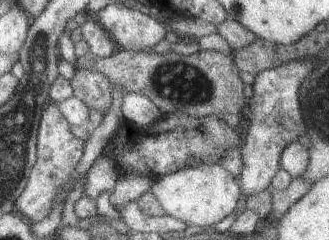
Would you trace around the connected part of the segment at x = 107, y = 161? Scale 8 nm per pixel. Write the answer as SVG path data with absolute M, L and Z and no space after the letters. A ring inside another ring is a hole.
M102 154L85 175L83 196L87 195L87 197L91 197L93 201L96 201L102 192L111 192L117 184L117 172L109 155Z

